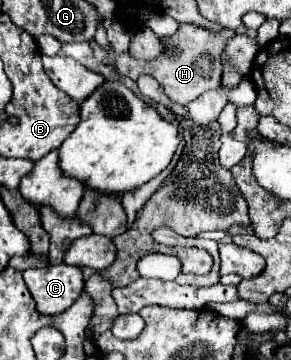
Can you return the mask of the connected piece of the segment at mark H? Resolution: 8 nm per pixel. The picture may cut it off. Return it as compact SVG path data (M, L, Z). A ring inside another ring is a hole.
M180 23L178 31L174 35L162 37L164 43L164 51L152 59L152 61L144 61L144 59L134 59L130 53L116 53L110 45L108 49L104 49L102 45L98 45L94 39L88 41L92 45L92 51L96 53L96 59L104 65L114 65L114 69L130 79L136 79L142 73L152 75L164 89L164 93L176 101L176 103L190 103L194 101L198 95L202 95L204 91L210 89L218 89L222 85L222 61L220 61L220 53L226 47L226 43L236 37L236 31L222 27L220 31L210 31L206 27L200 27L196 23ZM168 49L176 49L176 53L166 53Z

